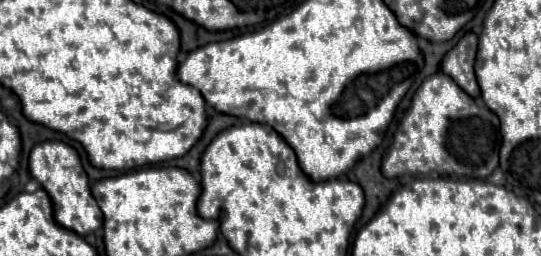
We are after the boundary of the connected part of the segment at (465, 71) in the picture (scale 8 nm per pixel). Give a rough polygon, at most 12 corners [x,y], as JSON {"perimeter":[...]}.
{"perimeter":[[468,32],[442,60],[472,98],[480,96],[474,74],[478,36]]}

